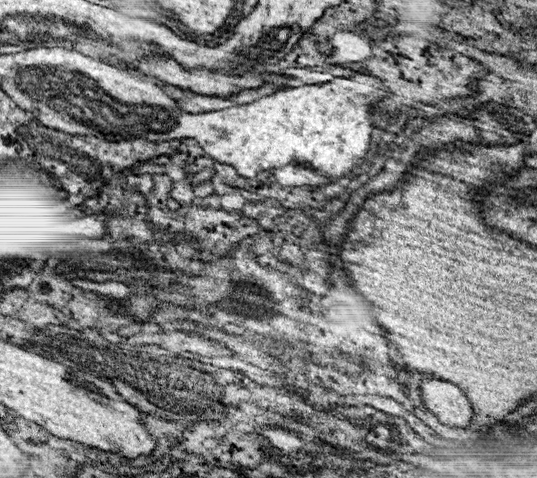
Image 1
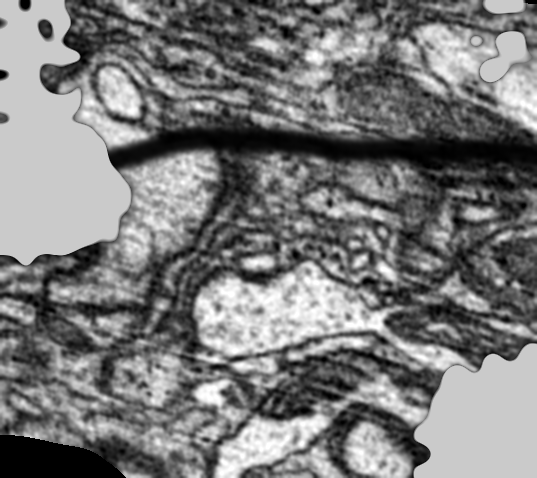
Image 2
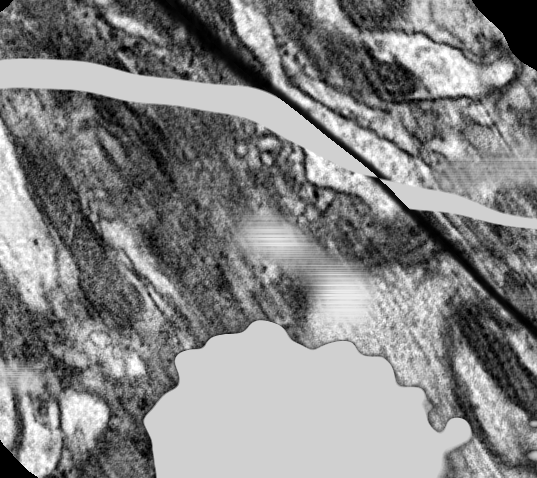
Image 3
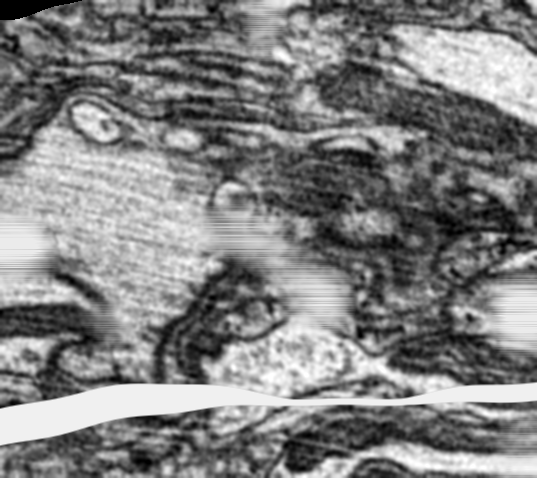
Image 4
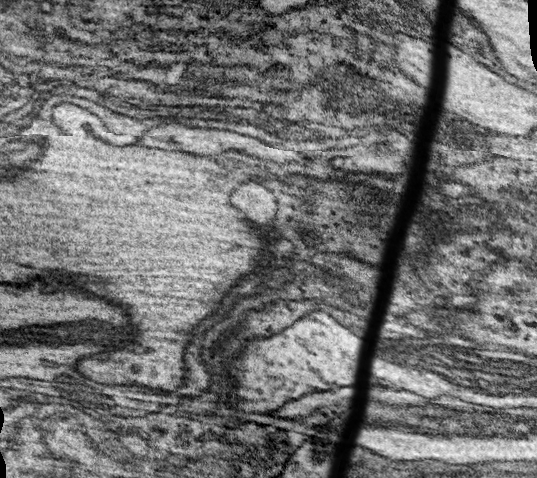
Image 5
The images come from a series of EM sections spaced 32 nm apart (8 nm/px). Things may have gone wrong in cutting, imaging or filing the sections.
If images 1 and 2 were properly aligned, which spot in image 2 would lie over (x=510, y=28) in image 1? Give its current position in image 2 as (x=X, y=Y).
(x=73, y=426)

